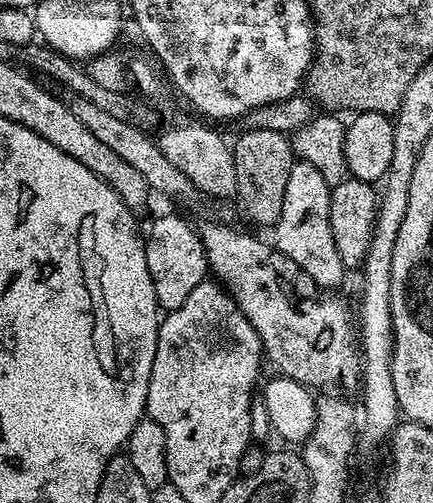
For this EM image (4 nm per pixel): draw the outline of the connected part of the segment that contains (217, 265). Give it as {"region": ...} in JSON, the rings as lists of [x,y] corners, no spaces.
{"region":[[[206,222],[203,226],[200,226],[200,233],[202,235],[202,243],[204,244],[204,252],[206,253],[206,264],[209,273],[213,275],[215,279],[224,287],[227,294],[233,298],[235,304],[240,308],[240,312],[248,320],[248,324],[252,324],[252,328],[256,328],[256,336],[260,336],[262,341],[262,349],[264,351],[265,357],[275,366],[277,373],[279,375],[296,380],[307,388],[315,388],[314,386],[330,386],[326,388],[334,388],[334,385],[339,382],[346,390],[357,391],[360,386],[360,379],[362,377],[362,351],[360,349],[360,334],[356,329],[355,319],[352,317],[352,306],[349,306],[342,298],[337,298],[337,293],[326,292],[321,296],[323,298],[318,298],[315,302],[297,302],[288,291],[282,287],[282,278],[278,275],[278,270],[274,267],[274,258],[276,259],[276,250],[269,241],[261,242],[258,238],[253,238],[250,234],[237,234],[230,226],[221,226],[218,222]]]}

